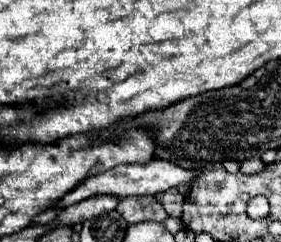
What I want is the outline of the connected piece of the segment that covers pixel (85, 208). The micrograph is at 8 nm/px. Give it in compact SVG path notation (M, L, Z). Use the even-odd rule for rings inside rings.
M95 195L95 197L83 199L81 203L75 203L67 209L63 209L63 213L59 215L59 221L67 223L67 225L75 225L75 223L87 221L91 217L97 217L101 213L113 211L119 205L119 201L121 201L121 197L115 197L115 195Z

